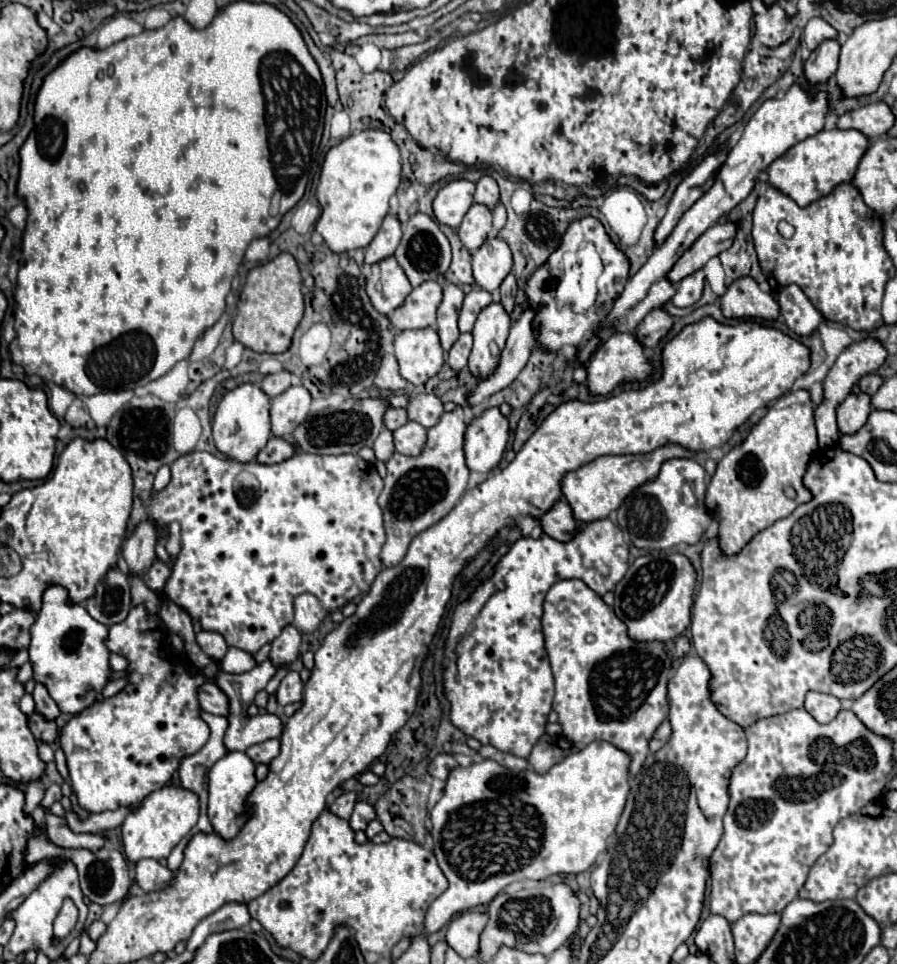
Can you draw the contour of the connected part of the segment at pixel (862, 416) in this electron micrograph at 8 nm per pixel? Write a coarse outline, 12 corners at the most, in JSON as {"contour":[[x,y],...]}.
{"contour":[[851,393],[837,407],[839,431],[855,433],[871,413],[867,393]]}

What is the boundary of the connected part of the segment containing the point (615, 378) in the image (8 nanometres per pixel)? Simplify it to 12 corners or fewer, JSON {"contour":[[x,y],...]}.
{"contour":[[633,333],[609,337],[587,365],[591,395],[651,373]]}

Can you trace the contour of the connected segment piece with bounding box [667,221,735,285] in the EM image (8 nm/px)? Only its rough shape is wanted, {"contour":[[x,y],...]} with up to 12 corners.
{"contour":[[735,223],[709,227],[667,273],[669,281],[689,277],[711,257],[729,249]]}

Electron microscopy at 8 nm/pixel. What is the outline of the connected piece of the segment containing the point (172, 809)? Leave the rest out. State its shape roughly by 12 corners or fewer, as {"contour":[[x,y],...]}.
{"contour":[[153,791],[123,821],[129,861],[163,859],[193,829],[197,793]]}

